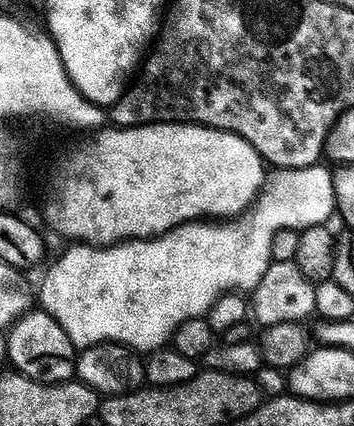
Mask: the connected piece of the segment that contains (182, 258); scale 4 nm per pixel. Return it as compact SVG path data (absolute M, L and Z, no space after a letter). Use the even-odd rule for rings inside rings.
M317 166L314 168L288 170L281 176L284 177L277 182L276 188L269 187L259 197L251 211L239 222L193 222L191 224L183 224L181 228L175 228L173 232L168 232L164 236L158 236L151 240L130 240L123 244L113 244L111 246L76 246L80 248L70 249L44 276L44 285L40 288L40 300L44 303L41 304L43 311L51 314L58 322L58 326L62 326L62 330L66 330L70 342L74 342L74 346L78 350L93 348L95 344L105 342L123 344L125 348L131 348L140 354L151 354L156 349L165 347L171 341L176 328L182 326L182 322L207 317L221 296L235 293L237 290L244 294L255 290L268 270L272 260L272 240L280 231L284 228L295 228L297 230L318 228L327 225L329 223L328 219L337 215L334 182L332 181L332 172L329 169L326 170L324 166Z

